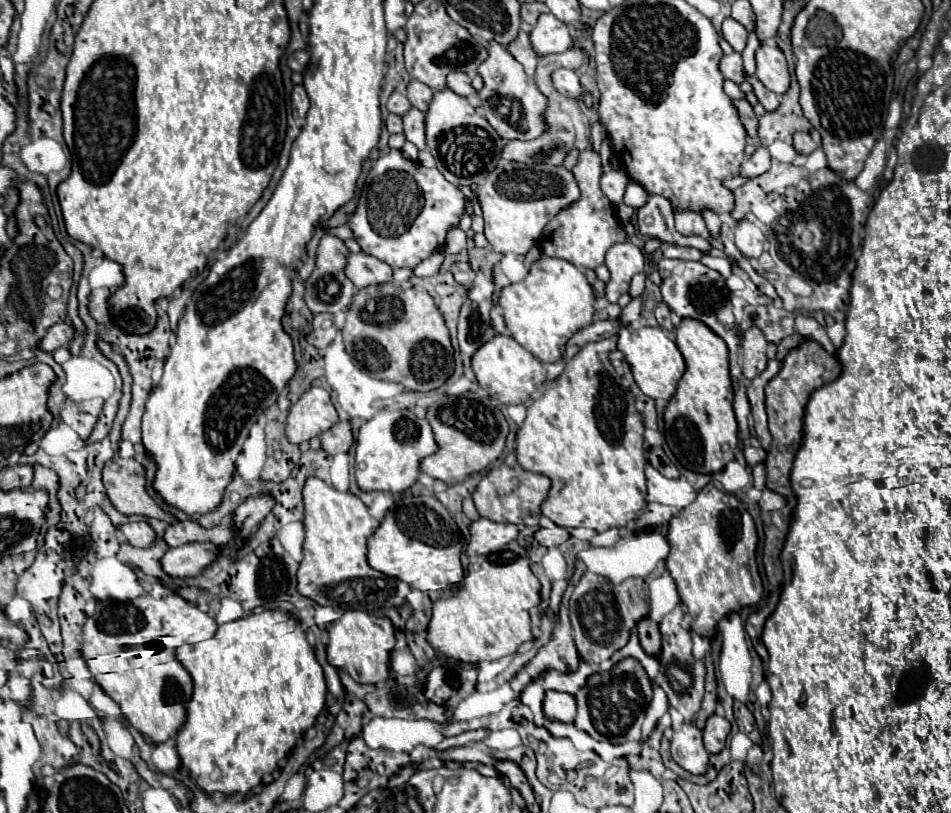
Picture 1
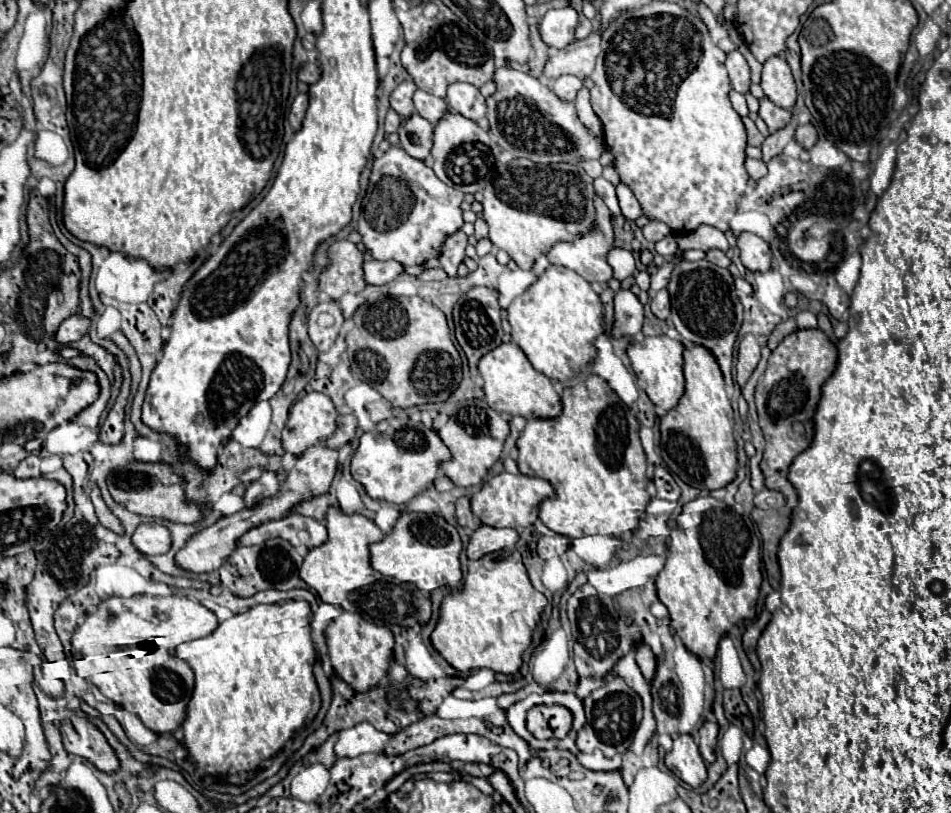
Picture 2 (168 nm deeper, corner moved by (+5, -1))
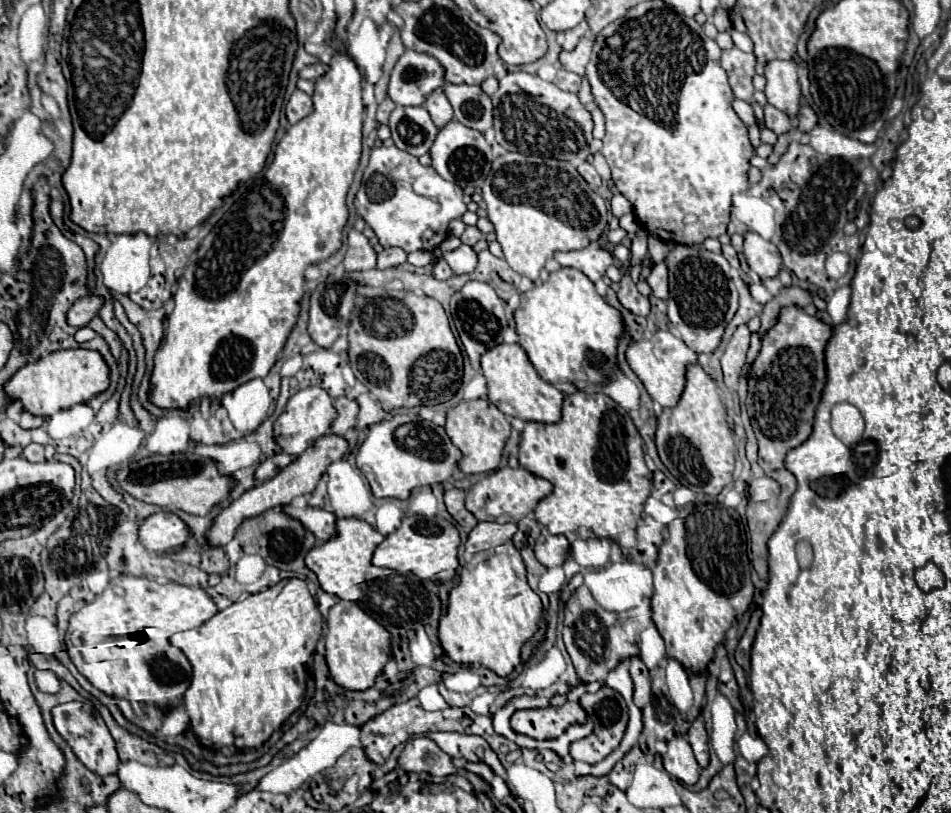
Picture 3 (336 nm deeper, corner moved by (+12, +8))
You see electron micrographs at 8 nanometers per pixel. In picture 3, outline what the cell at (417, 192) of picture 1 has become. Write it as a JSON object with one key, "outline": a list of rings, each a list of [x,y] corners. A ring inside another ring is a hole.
{"outline":[[[396,146],[372,148],[354,206],[384,248],[398,246],[404,252],[432,252],[448,236],[450,220],[466,212],[458,184],[446,182],[432,166],[422,166],[416,156]]]}

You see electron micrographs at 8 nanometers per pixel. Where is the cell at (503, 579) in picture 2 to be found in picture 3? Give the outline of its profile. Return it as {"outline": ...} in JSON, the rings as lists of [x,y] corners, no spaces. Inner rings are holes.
{"outline":[[[508,540],[496,546],[494,550],[474,554],[472,562],[468,562],[462,568],[460,582],[448,594],[448,610],[440,618],[438,640],[450,660],[460,664],[482,664],[492,672],[496,672],[498,676],[508,676],[520,664],[520,648],[538,630],[540,616],[542,616],[540,596],[528,586],[520,552]]]}

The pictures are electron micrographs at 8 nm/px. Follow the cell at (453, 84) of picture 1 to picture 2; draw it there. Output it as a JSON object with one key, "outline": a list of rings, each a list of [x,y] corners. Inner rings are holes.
{"outline":[[[453,83],[447,91],[447,101],[455,113],[461,113],[471,121],[479,121],[487,113],[485,97],[469,83]]]}

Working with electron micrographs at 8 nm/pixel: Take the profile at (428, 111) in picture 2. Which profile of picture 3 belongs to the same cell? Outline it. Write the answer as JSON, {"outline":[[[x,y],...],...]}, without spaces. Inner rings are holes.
{"outline":[[[434,90],[432,94],[426,96],[426,102],[424,102],[424,108],[426,112],[430,114],[432,122],[440,128],[444,126],[444,122],[450,122],[454,116],[452,116],[452,106],[448,102],[448,98],[444,96],[442,90]]]}

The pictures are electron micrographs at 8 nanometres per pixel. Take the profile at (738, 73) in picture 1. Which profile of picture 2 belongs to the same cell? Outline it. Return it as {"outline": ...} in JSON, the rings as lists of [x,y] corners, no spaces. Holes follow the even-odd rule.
{"outline":[[[731,51],[731,53],[727,53],[725,67],[729,71],[729,79],[731,79],[733,89],[737,93],[741,93],[741,95],[749,93],[749,87],[751,87],[751,71],[749,71],[749,65],[747,65],[745,57],[739,51]]]}

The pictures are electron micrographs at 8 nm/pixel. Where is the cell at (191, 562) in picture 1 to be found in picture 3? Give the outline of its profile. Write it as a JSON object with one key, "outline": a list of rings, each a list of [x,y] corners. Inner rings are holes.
{"outline":[[[326,434],[324,438],[318,438],[308,450],[304,450],[292,464],[288,464],[286,468],[282,468],[272,480],[266,480],[266,482],[260,482],[258,486],[246,490],[240,498],[236,498],[230,506],[222,508],[222,512],[214,518],[210,530],[206,532],[206,544],[210,548],[216,548],[216,546],[224,546],[228,544],[238,526],[248,520],[248,518],[254,518],[254,516],[260,516],[262,512],[266,510],[272,510],[276,506],[284,506],[284,504],[290,504],[294,498],[298,496],[308,496],[314,492],[318,480],[322,478],[322,474],[326,472],[326,468],[334,462],[334,460],[340,460],[348,450],[348,442],[342,438],[342,436],[336,436],[336,434]]]}

